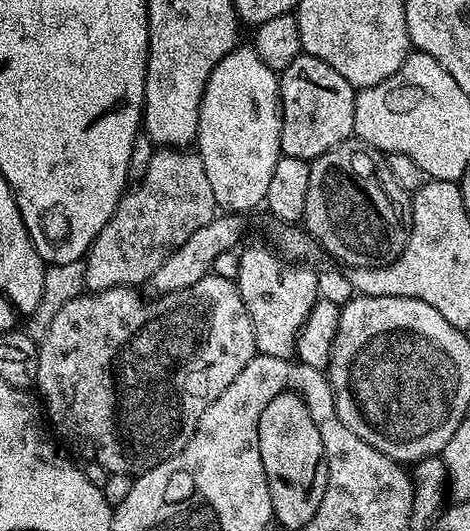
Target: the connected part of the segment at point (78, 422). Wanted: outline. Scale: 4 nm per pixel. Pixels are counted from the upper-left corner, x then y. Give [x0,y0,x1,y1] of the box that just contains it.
[34,276,257,476]

